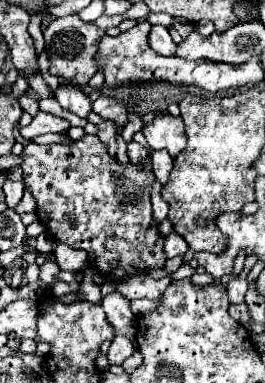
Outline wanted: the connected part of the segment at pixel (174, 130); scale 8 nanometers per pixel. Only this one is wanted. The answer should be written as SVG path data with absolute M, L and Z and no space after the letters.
M157 115L143 127L143 135L151 149L167 149L171 157L177 157L187 145L183 119L173 115Z

